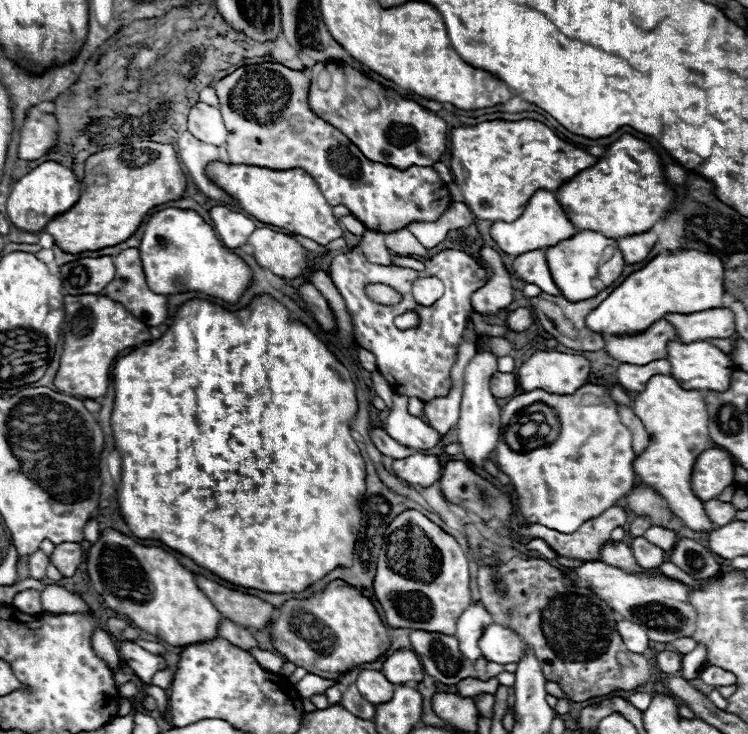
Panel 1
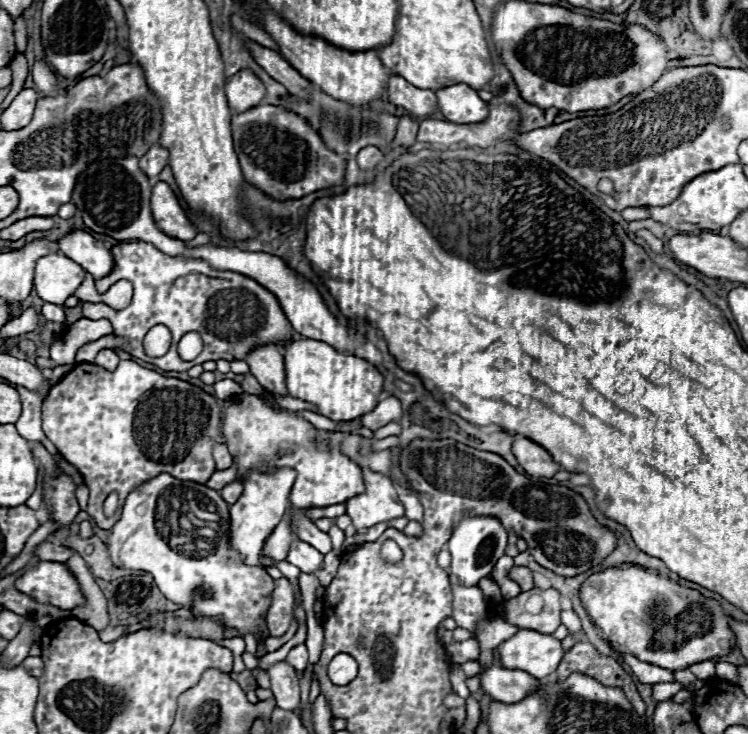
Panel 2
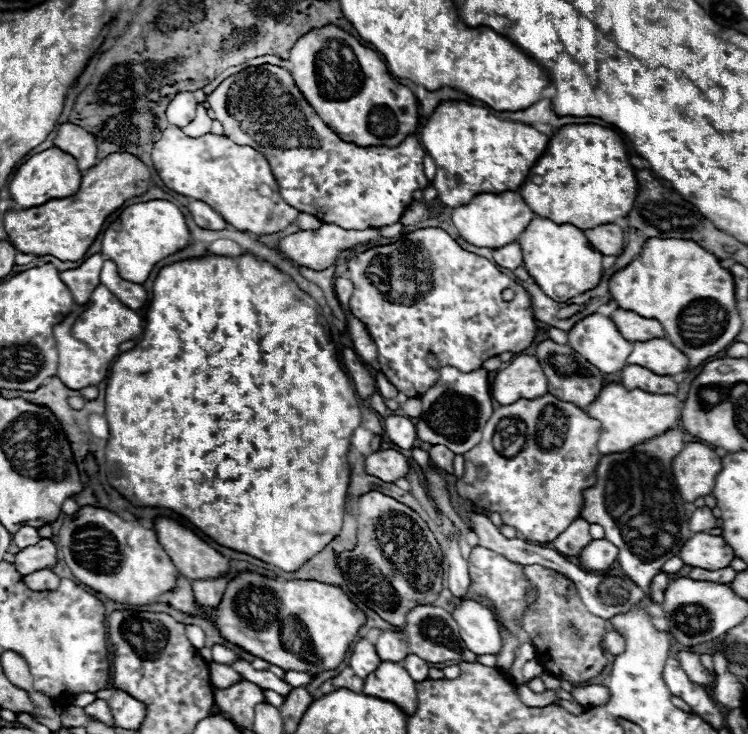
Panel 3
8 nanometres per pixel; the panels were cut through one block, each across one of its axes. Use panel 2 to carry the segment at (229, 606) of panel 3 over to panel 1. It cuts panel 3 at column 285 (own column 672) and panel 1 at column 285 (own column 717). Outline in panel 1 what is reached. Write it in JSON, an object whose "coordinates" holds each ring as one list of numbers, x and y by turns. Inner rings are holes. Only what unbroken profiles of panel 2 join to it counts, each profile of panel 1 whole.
{"coordinates":[[344,580,330,582,324,590,302,600,286,600,274,610,270,642,294,666,326,680,338,680,344,672,364,662,374,662,390,648,388,630,362,590]]}

